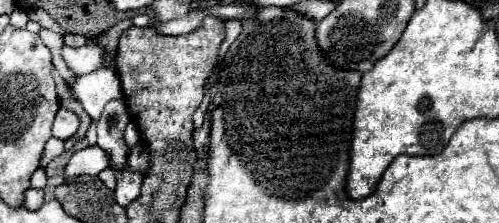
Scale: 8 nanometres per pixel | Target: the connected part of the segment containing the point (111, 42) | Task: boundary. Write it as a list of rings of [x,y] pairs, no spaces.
[[[123,20],[123,22],[119,22],[119,24],[115,24],[109,32],[105,32],[105,34],[101,34],[101,36],[97,36],[95,38],[95,42],[99,44],[99,46],[103,46],[109,54],[117,54],[117,44],[119,44],[119,38],[121,38],[121,34],[125,32],[125,30],[129,30],[133,24],[131,24],[131,20]]]

